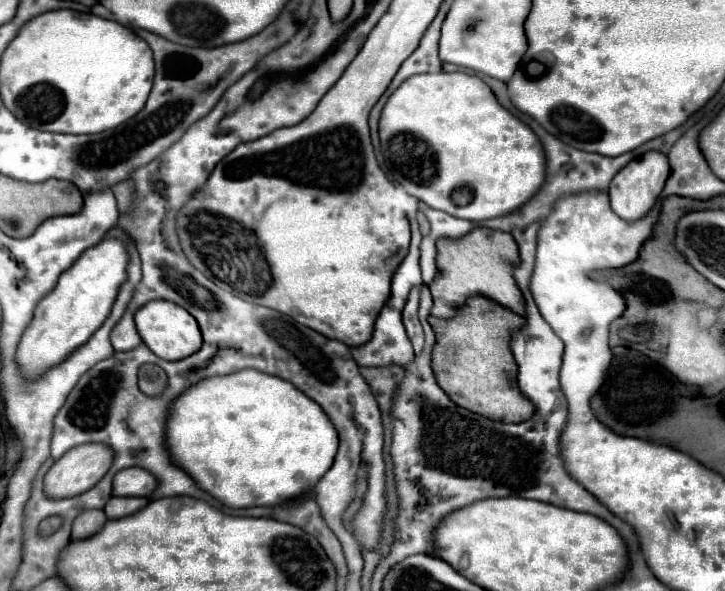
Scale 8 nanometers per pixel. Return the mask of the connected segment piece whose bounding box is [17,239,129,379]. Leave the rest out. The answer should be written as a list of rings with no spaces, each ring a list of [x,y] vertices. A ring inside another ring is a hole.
[[[101,239],[101,243],[83,251],[81,257],[59,277],[55,289],[39,301],[35,317],[21,337],[17,361],[25,377],[35,379],[49,367],[61,363],[103,325],[111,313],[115,295],[127,281],[127,265],[127,243],[121,239]]]

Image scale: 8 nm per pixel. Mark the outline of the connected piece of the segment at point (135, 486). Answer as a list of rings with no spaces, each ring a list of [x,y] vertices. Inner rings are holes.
[[[139,467],[123,469],[113,479],[113,495],[117,497],[151,497],[155,487],[155,477]]]

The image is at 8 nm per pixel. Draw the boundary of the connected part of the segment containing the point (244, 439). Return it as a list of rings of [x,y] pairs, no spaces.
[[[243,369],[223,377],[209,377],[173,401],[167,419],[167,447],[171,447],[173,463],[227,507],[275,507],[313,489],[317,479],[331,469],[339,435],[331,419],[327,419],[327,413],[295,385],[281,377]]]

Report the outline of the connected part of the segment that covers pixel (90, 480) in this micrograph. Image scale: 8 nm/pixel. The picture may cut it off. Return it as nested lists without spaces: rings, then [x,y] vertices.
[[[103,443],[79,445],[67,451],[45,475],[47,497],[75,497],[99,483],[111,467],[111,447]]]

